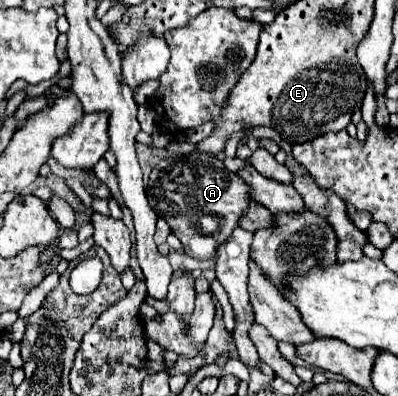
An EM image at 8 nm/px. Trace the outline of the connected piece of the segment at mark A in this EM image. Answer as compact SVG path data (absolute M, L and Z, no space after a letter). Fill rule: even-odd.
M197 151L189 155L179 157L167 157L161 159L157 167L151 171L149 187L147 187L149 205L153 211L167 219L171 231L181 239L181 243L187 249L187 255L195 259L213 259L217 253L217 247L229 239L231 231L239 227L241 215L249 209L249 203L253 201L249 197L249 185L237 175L227 171L221 159L215 155L201 155ZM203 215L215 215L221 221L221 227L217 233L203 235L197 227L199 219Z

